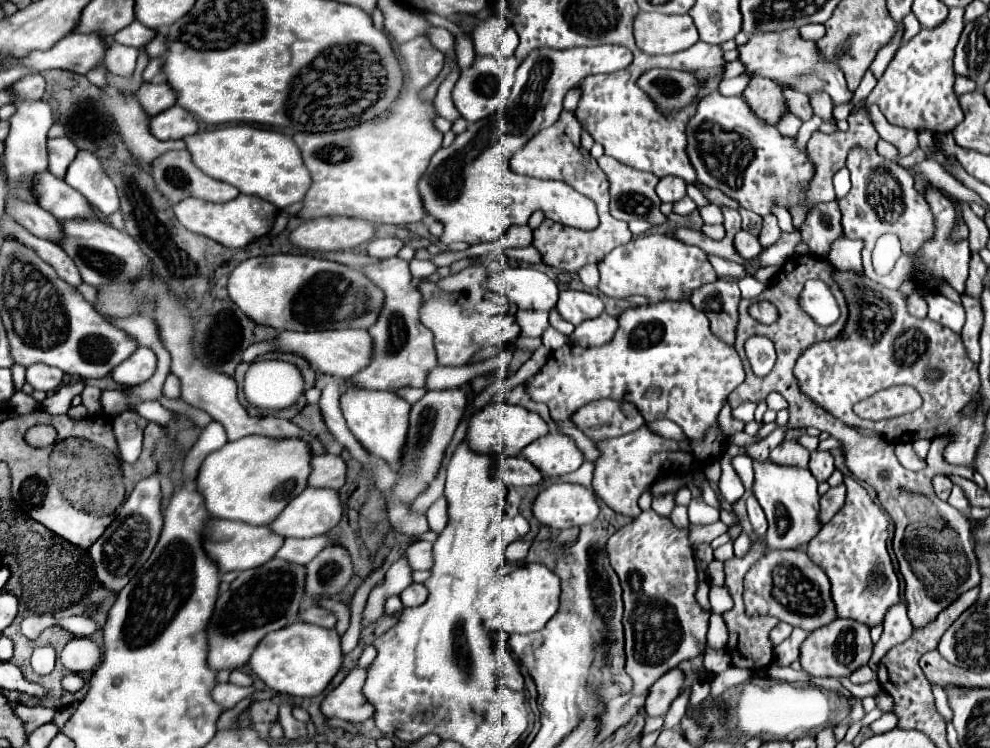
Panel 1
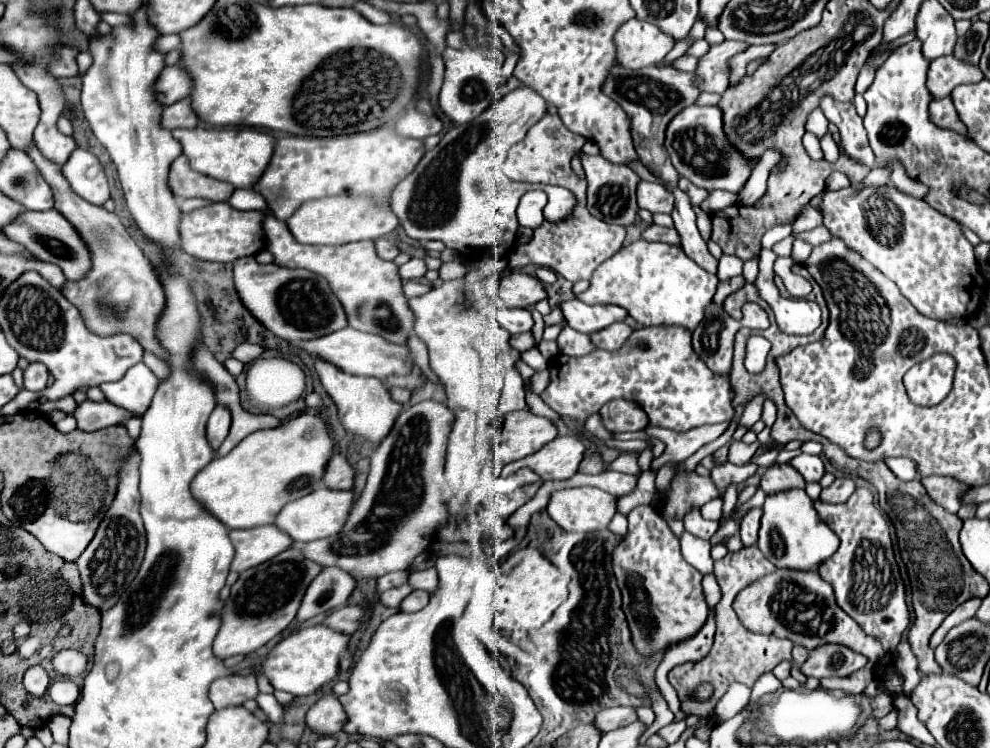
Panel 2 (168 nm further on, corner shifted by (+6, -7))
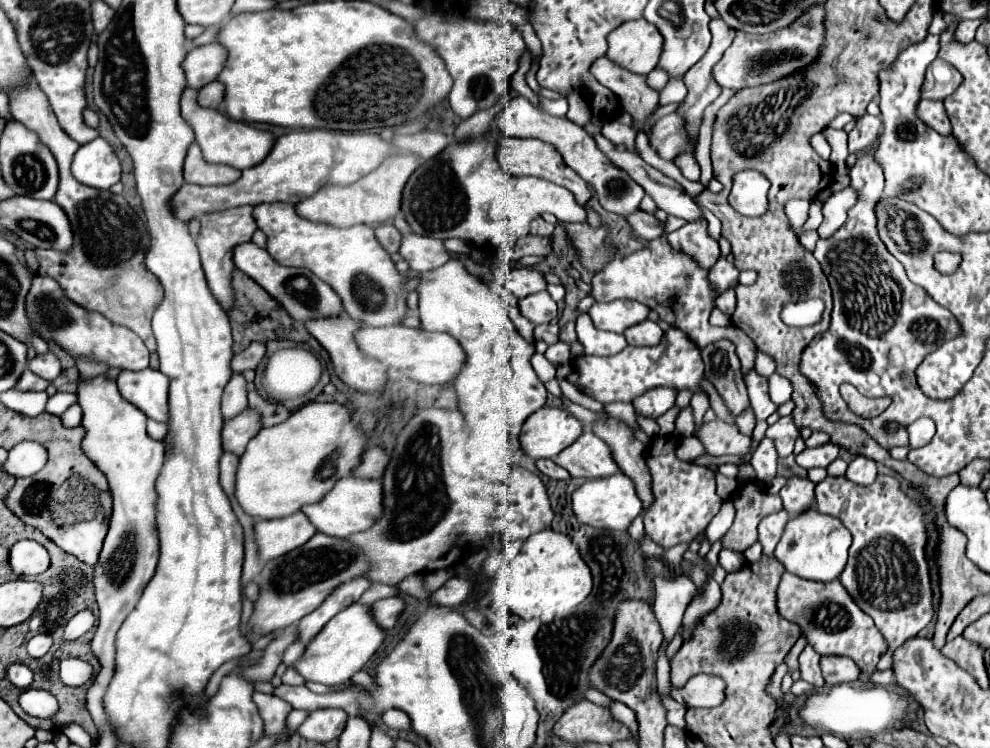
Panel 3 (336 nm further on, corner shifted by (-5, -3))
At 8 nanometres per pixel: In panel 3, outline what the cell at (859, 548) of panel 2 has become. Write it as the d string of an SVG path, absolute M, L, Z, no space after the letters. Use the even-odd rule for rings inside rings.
M878 475L868 487L852 485L846 477L826 477L816 485L816 509L838 517L852 533L850 555L840 581L854 603L874 619L888 647L896 651L934 617L928 563L924 559L926 527L931 523L926 504L900 491L894 477Z

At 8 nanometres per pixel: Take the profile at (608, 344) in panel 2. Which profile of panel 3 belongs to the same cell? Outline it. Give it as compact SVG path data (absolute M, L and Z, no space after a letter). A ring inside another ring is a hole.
M650 319L642 321L640 325L632 325L624 331L624 337L628 341L628 345L656 345L656 341L660 341L662 337L662 327Z

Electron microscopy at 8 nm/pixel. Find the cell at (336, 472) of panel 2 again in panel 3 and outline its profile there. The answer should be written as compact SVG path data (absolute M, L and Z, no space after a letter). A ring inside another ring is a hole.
M368 447L362 453L362 459L354 467L352 475L362 477L362 479L380 479L388 465L388 459L390 459L390 453L384 451L382 447Z

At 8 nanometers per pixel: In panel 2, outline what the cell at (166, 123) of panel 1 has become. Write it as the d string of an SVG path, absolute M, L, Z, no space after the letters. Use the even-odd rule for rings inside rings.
M189 97L165 107L165 111L163 111L163 127L167 127L167 129L177 129L177 127L191 129L195 125L199 125L199 117L191 109L191 99Z

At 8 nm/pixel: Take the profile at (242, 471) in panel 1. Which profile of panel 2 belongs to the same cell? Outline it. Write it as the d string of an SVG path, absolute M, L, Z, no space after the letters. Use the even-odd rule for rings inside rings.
M301 413L273 429L255 431L225 457L215 457L193 481L195 499L229 529L251 529L275 523L283 505L321 487L333 439L319 415Z

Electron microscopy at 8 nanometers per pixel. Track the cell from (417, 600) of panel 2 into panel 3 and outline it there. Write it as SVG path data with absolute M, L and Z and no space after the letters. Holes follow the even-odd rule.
M452 577L450 581L446 581L438 591L432 593L432 603L434 605L450 605L450 607L458 607L462 605L472 591L472 583Z

